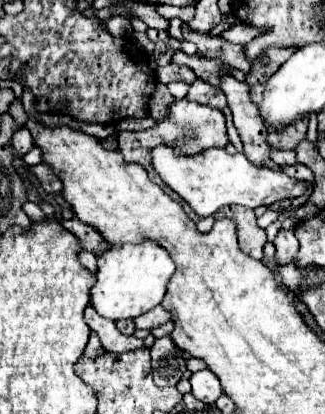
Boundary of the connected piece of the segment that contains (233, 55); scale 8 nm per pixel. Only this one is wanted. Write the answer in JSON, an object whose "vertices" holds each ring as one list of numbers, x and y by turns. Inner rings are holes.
{"vertices":[[184,23,182,29,184,29,184,39,196,43,198,57,216,59,218,63,228,65,230,69,240,69,242,73,250,71,250,61,244,57,244,47,242,45,232,45,232,43,224,41,222,37,192,31,186,23]]}

